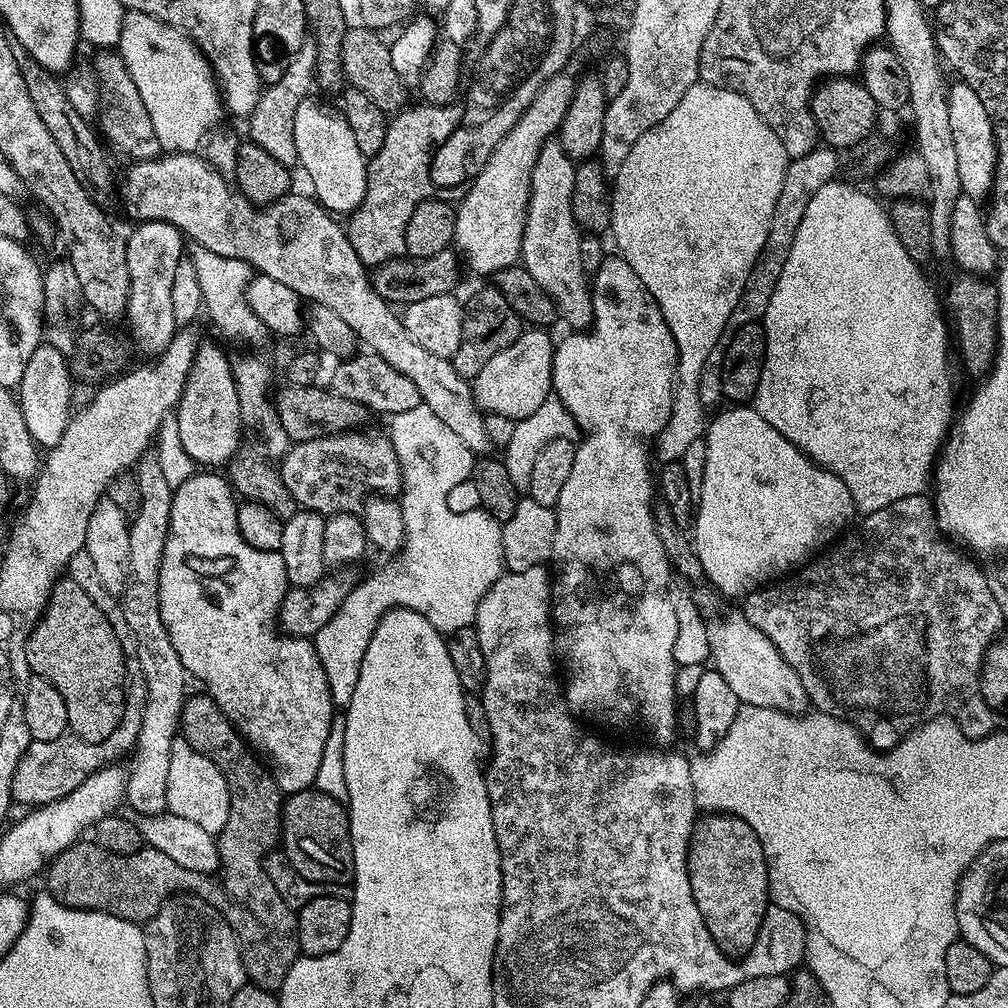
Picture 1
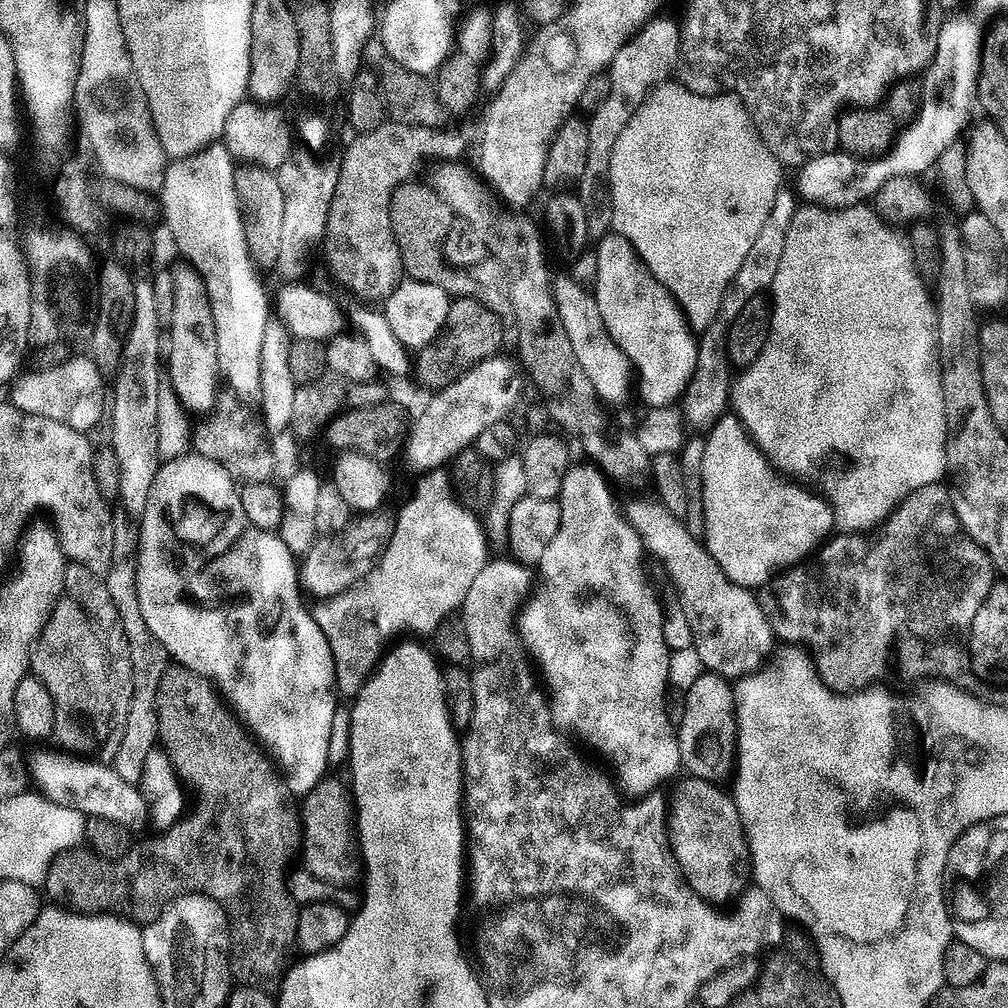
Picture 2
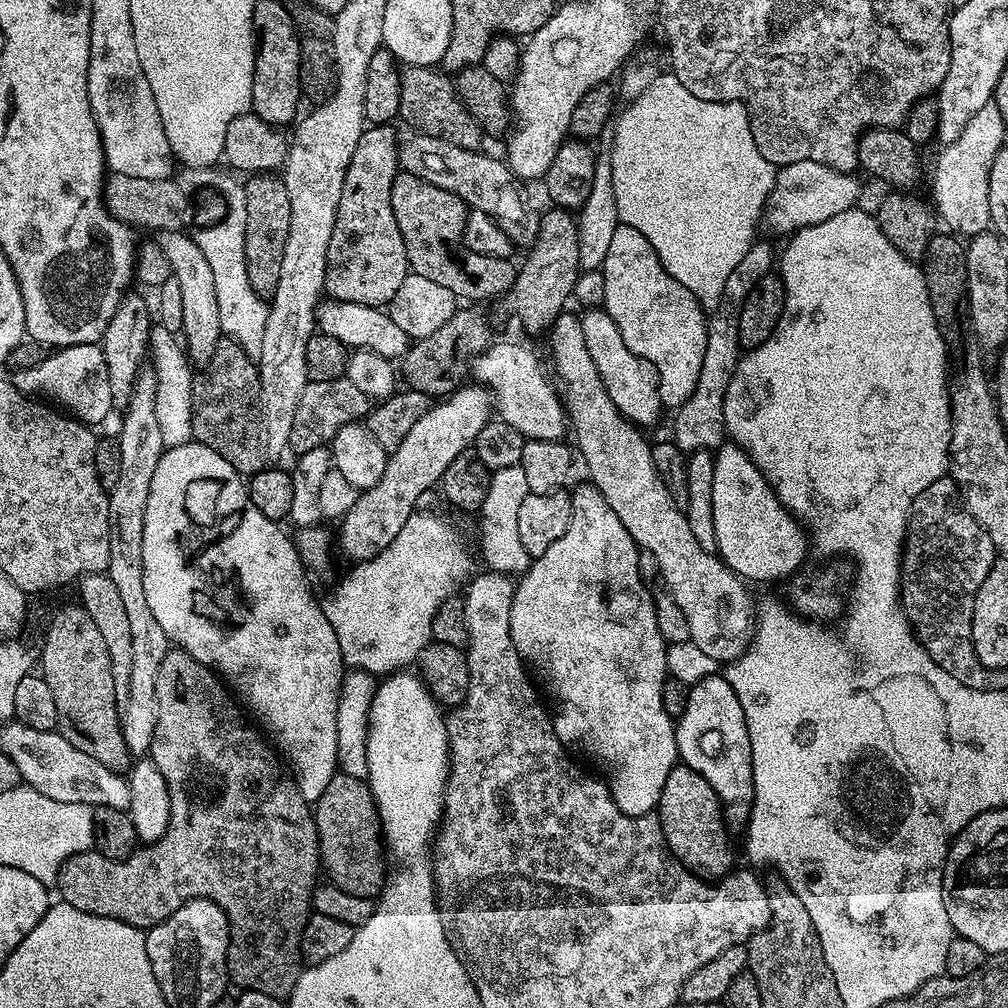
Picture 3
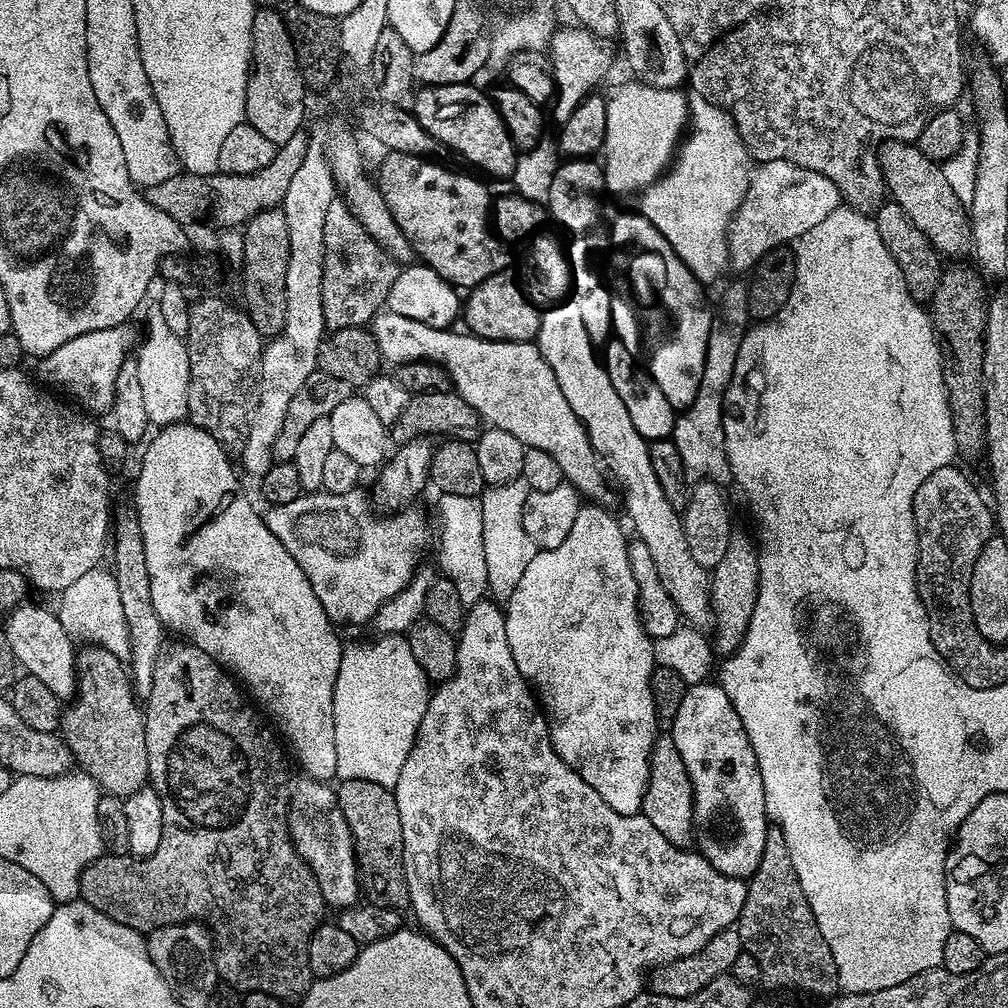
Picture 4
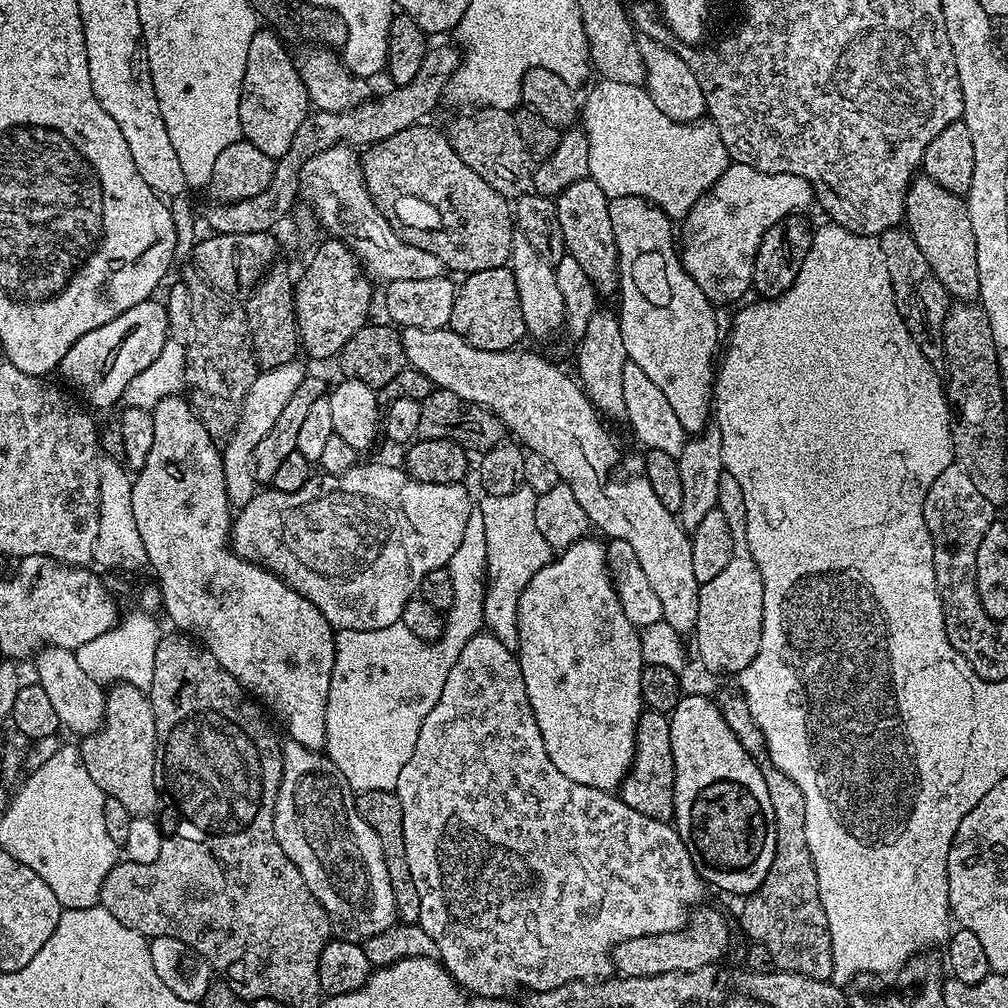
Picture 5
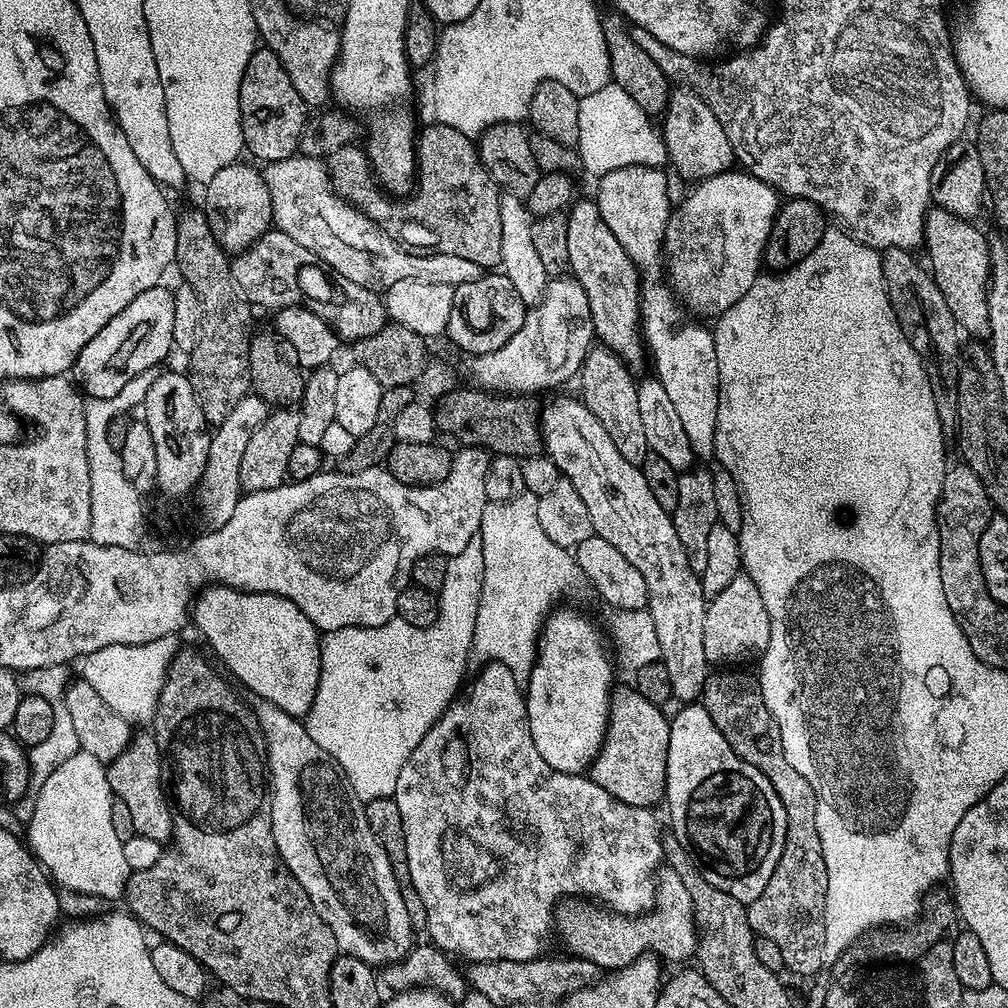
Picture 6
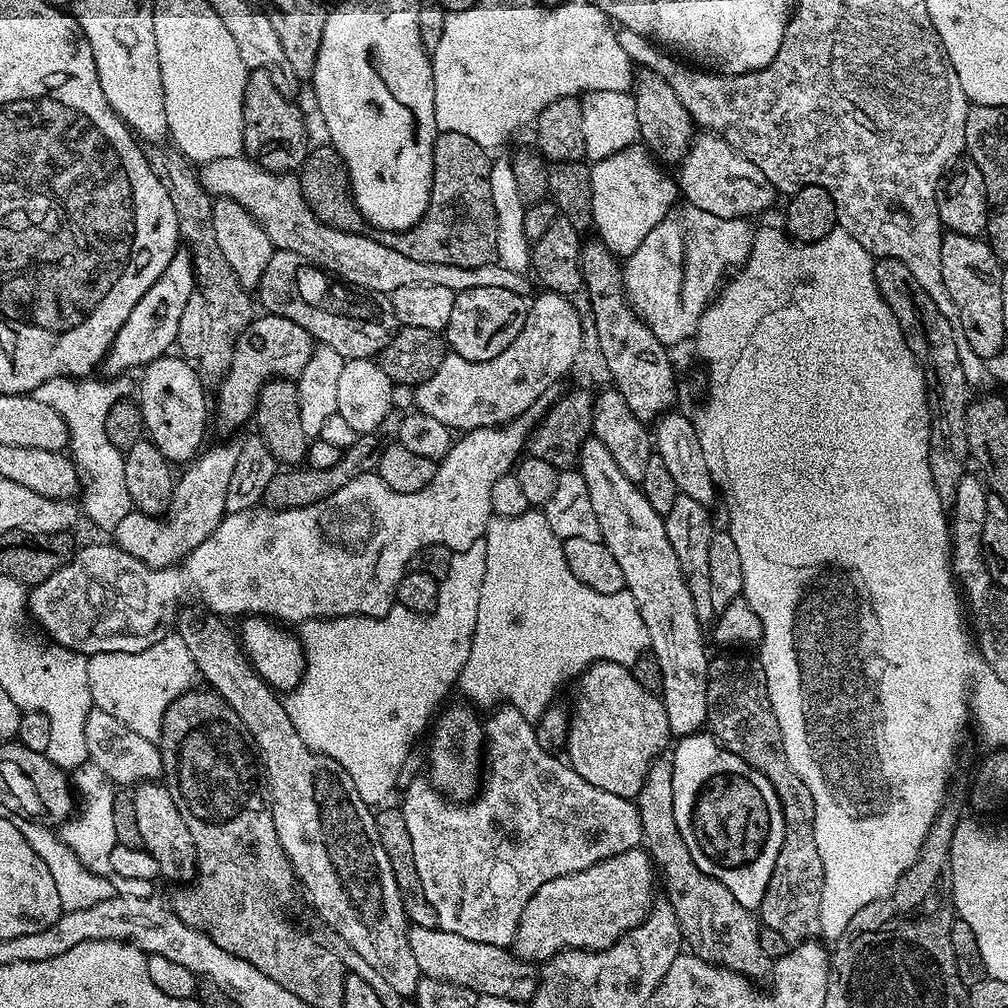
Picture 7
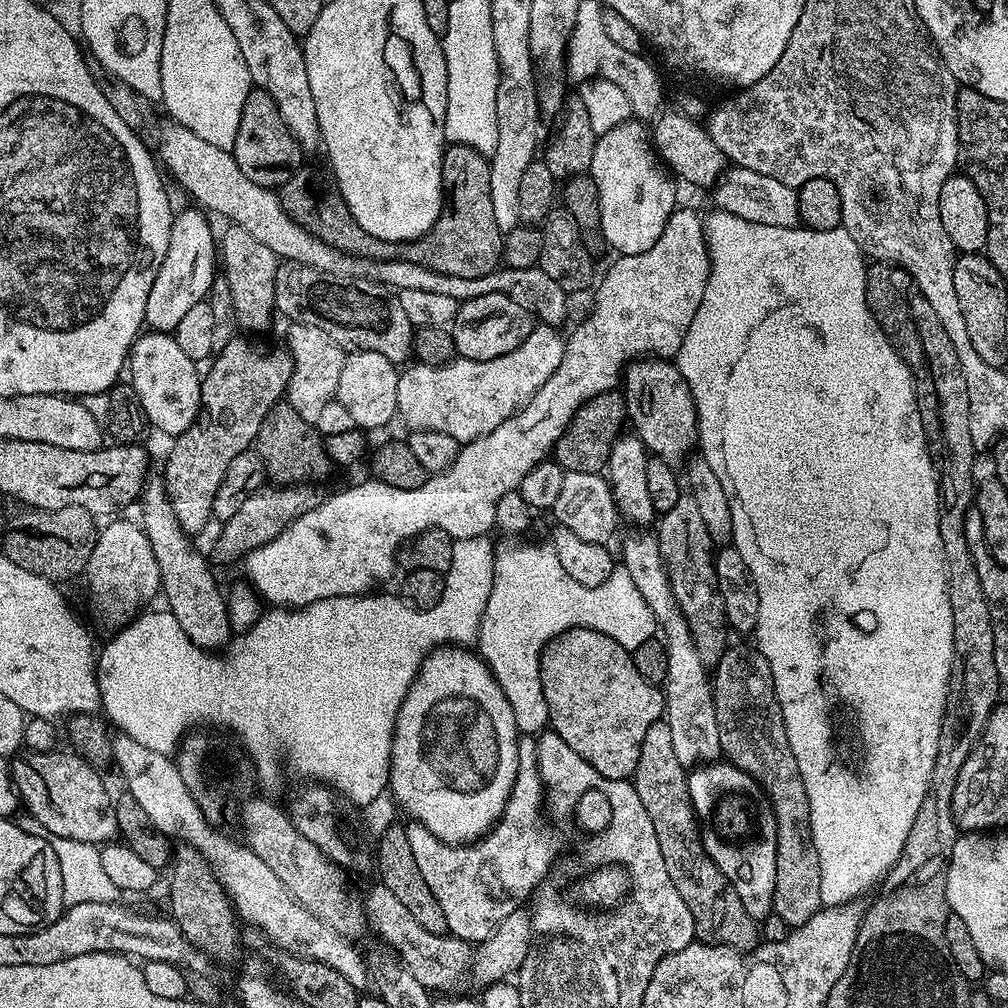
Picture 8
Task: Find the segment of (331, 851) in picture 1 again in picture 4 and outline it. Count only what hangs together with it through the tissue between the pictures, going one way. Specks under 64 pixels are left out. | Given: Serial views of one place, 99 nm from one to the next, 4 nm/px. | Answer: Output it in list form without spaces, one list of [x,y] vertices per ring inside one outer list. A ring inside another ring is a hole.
[[[345,780],[336,788],[336,797],[344,809],[352,840],[356,843],[356,866],[360,870],[363,895],[383,908],[407,909],[408,883],[404,873],[402,818],[398,818],[395,791],[378,782]]]

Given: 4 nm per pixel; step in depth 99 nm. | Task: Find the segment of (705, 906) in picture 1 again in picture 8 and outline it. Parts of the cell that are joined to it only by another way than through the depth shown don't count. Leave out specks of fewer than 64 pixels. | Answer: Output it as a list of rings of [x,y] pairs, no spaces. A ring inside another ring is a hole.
[[[572,628],[545,644],[540,656],[540,685],[546,698],[551,731],[557,732],[578,758],[590,762],[606,779],[632,780],[646,730],[664,716],[664,694],[657,685],[646,682],[646,678],[638,674],[631,651],[596,630]]]

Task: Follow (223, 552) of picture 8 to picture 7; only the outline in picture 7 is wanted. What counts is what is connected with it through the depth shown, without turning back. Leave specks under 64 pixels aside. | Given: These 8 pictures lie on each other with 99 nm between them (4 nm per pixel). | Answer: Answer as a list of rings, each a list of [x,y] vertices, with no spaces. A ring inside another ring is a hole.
[[[399,411],[388,412],[386,418],[382,418],[377,431],[357,435],[356,441],[350,447],[341,451],[338,462],[334,462],[334,466],[330,466],[330,470],[314,470],[307,466],[292,466],[287,470],[277,471],[276,476],[270,478],[270,486],[266,486],[264,500],[275,509],[301,508],[318,500],[325,500],[327,496],[334,494],[334,490],[342,490],[342,486],[354,482],[354,478],[373,475],[382,458],[384,445],[389,443],[390,438],[395,438],[398,434],[400,417]]]

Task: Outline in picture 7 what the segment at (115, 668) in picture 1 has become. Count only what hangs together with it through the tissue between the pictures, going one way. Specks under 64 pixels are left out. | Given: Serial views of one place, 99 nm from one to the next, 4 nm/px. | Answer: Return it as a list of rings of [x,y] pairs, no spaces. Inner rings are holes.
[[[140,782],[131,789],[132,805],[134,806],[134,818],[138,821],[138,834],[142,834],[142,846],[150,854],[160,867],[160,876],[168,880],[180,880],[176,882],[188,882],[196,875],[196,843],[186,826],[186,818],[178,814],[178,806],[174,806],[174,798],[170,798],[170,790],[162,782]]]

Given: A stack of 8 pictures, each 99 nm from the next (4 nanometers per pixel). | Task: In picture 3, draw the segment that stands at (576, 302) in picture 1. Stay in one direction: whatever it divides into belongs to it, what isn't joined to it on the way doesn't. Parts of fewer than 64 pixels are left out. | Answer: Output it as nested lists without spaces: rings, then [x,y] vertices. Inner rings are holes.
[[[592,306],[585,312],[588,313],[580,316],[582,338],[586,338],[586,350],[590,350],[594,366],[598,366],[598,374],[606,386],[606,394],[610,394],[610,402],[618,406],[618,410],[631,424],[644,430],[648,430],[648,427],[651,429],[657,423],[655,420],[659,418],[660,412],[662,413],[660,379],[656,367],[634,354],[634,350],[630,350],[630,346],[622,342],[622,334],[614,318],[610,318],[610,314],[603,307]]]

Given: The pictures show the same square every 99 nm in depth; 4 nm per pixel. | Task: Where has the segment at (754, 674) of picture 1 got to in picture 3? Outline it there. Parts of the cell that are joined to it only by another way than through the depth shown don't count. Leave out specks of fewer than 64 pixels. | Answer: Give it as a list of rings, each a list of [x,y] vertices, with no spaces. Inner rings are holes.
[[[571,310],[561,312],[550,327],[551,334],[552,364],[556,367],[557,376],[555,379],[562,389],[562,403],[571,431],[572,428],[576,431],[575,447],[578,449],[579,459],[581,456],[588,467],[587,479],[600,491],[610,510],[618,514],[618,522],[626,526],[636,545],[643,551],[654,554],[659,579],[664,579],[663,587],[682,609],[686,623],[690,625],[690,640],[694,642],[694,646],[700,647],[709,658],[714,658],[717,662],[738,659],[748,649],[754,631],[754,608],[752,612],[749,585],[735,572],[731,572],[716,552],[707,552],[702,550],[702,546],[698,546],[694,533],[690,531],[687,515],[672,501],[654,466],[652,444],[644,441],[645,433],[637,425],[631,424],[618,410],[618,406],[614,406],[614,402],[610,402],[610,394],[606,394],[606,386],[598,374],[598,366],[594,366],[594,358],[590,358],[590,350],[586,350],[580,316]]]

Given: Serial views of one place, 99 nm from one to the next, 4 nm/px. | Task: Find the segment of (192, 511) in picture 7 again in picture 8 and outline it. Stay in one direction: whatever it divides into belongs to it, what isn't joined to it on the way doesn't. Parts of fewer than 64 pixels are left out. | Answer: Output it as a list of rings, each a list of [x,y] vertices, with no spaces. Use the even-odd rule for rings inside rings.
[[[112,518],[107,521],[108,524],[105,526],[105,528],[101,527],[99,529],[97,538],[96,538],[96,545],[94,546],[94,550],[90,554],[90,558],[88,559],[88,566],[86,569],[86,577],[88,576],[88,592],[90,595],[93,596],[92,600],[92,608],[94,611],[97,612],[98,615],[101,616],[102,619],[105,620],[106,623],[108,624],[116,624],[115,626],[120,626],[123,625],[126,621],[129,621],[134,614],[134,611],[132,610],[134,608],[139,609],[141,605],[139,606],[140,603],[143,602],[144,596],[152,596],[161,591],[161,586],[160,586],[160,567],[158,566],[158,562],[154,558],[154,550],[150,546],[150,538],[148,537],[147,534],[145,534],[143,527],[139,523],[133,522],[131,524],[130,521],[128,520],[116,520],[120,518]]]

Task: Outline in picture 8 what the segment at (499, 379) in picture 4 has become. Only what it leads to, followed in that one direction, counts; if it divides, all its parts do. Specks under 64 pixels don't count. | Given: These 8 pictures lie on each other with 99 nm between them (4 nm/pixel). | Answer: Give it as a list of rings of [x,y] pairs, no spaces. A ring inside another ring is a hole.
[[[640,530],[637,536],[628,536],[624,540],[624,560],[622,566],[634,578],[634,584],[646,598],[646,606],[656,619],[656,626],[668,659],[668,678],[662,685],[664,694],[664,716],[670,726],[670,739],[674,741],[674,755],[678,762],[686,766],[696,766],[701,762],[712,762],[721,755],[718,742],[718,718],[714,710],[712,681],[709,669],[698,654],[696,643],[692,641],[692,631],[684,611],[676,601],[674,590],[670,586],[668,571],[660,553],[660,544],[655,535]]]

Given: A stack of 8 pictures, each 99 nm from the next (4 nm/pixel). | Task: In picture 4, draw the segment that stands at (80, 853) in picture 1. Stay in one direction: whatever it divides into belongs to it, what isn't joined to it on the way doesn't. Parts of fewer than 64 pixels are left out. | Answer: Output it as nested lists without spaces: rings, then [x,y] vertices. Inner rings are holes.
[[[168,642],[161,648],[154,662],[154,682],[150,686],[150,694],[146,697],[146,707],[143,709],[148,778],[150,786],[160,795],[160,801],[164,803],[162,842],[158,842],[158,850],[154,850],[154,854],[149,856],[137,858],[131,854],[105,854],[97,858],[93,864],[86,866],[86,870],[80,875],[79,899],[94,906],[94,910],[106,914],[106,918],[114,918],[114,922],[122,922],[122,926],[130,926],[135,932],[141,934],[147,934],[156,928],[171,924],[203,922],[212,934],[219,979],[227,987],[235,988],[241,994],[261,992],[285,1002],[291,1002],[291,1000],[299,1002],[310,990],[314,979],[310,970],[308,947],[313,930],[319,924],[325,923],[326,905],[322,898],[322,890],[318,890],[318,878],[314,878],[310,866],[300,857],[292,841],[292,833],[288,826],[288,805],[290,803],[290,784],[287,784],[288,764],[284,761],[283,754],[280,753],[281,745],[273,729],[265,723],[261,713],[246,699],[241,685],[220,667],[217,660],[210,658],[210,654],[206,654],[193,644],[179,643]]]

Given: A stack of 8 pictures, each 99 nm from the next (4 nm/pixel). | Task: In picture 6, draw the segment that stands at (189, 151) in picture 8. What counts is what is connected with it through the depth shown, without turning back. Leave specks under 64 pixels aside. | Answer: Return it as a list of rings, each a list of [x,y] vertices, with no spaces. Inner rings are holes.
[[[297,154],[285,160],[274,160],[263,165],[264,181],[272,195],[272,222],[275,231],[290,234],[294,242],[305,253],[313,252],[321,265],[327,266],[335,275],[346,278],[350,282],[358,282],[358,286],[366,286],[373,290],[383,290],[394,286],[394,282],[402,282],[402,278],[414,278],[417,282],[442,282],[451,288],[459,284],[474,282],[482,275],[482,270],[467,258],[458,258],[455,254],[413,254],[402,248],[386,230],[382,230],[366,214],[362,214],[355,206],[348,204],[332,188],[332,180],[328,176],[327,163],[319,156]]]

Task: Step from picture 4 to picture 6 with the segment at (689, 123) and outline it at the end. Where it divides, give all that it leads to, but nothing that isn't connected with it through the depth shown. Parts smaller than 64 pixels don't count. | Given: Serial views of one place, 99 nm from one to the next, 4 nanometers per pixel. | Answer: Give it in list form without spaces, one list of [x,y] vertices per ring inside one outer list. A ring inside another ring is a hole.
[[[609,82],[602,90],[594,90],[594,94],[580,97],[578,106],[578,142],[575,147],[580,154],[583,171],[593,172],[596,178],[605,176],[607,172],[622,170],[626,166],[642,166],[643,168],[660,168],[669,163],[668,147],[664,145],[661,129],[654,125],[653,117],[648,115],[622,86]]]

